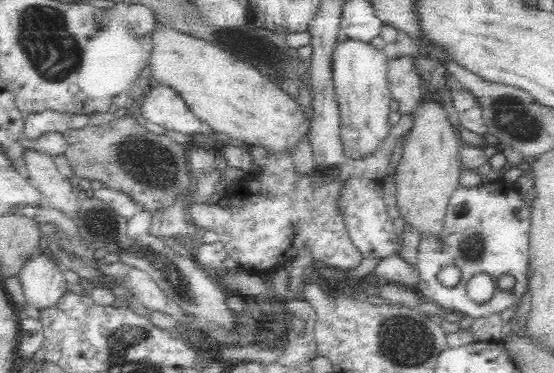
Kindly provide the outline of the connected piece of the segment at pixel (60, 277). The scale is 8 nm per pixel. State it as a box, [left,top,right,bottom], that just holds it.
[18,251,71,311]

